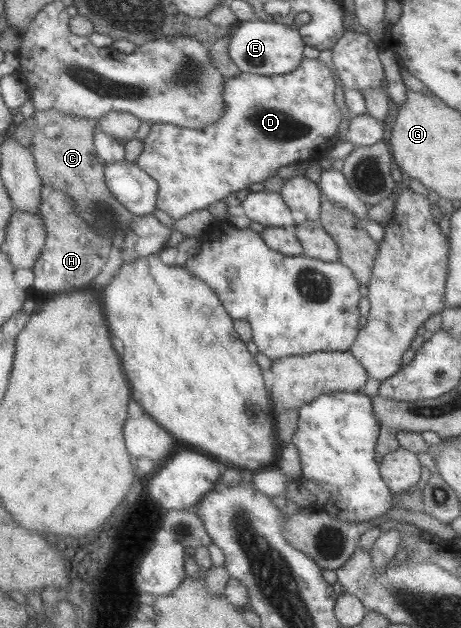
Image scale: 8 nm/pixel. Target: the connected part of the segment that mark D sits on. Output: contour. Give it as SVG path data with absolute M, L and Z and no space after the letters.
M304 56L300 65L284 75L240 73L225 79L223 98L225 110L214 123L202 129L178 127L167 123L147 124L143 148L135 161L158 184L156 207L175 220L207 208L227 195L249 188L252 183L264 182L277 175L278 169L296 161L312 159L339 141L338 125L341 111L334 102L336 80L323 62Z

